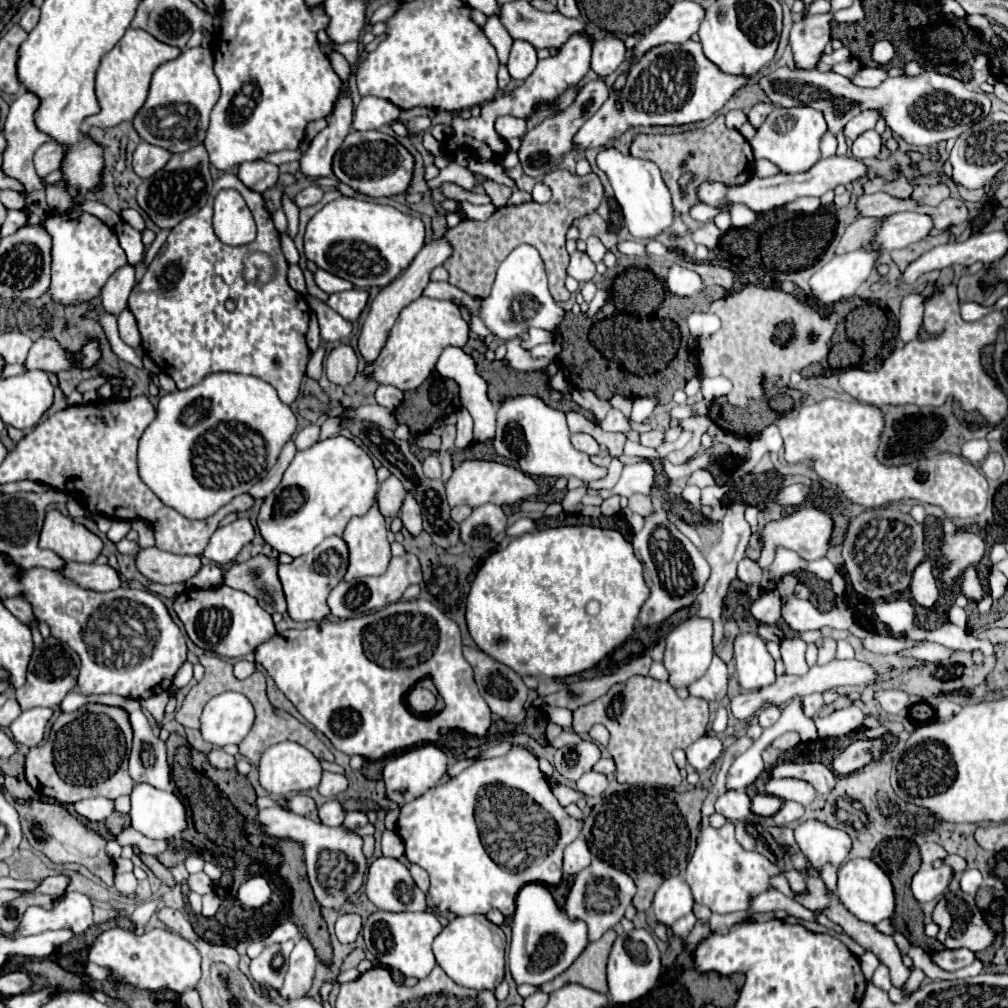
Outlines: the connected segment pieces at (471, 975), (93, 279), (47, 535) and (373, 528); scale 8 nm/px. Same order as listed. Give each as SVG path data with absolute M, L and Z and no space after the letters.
M483 914L453 918L435 938L433 954L445 974L467 988L495 990L505 974L505 934Z
M71 212L61 216L49 216L45 222L47 232L53 238L53 264L51 264L51 296L57 302L73 304L91 300L99 294L107 278L127 264L125 252L119 248L115 232L99 218L87 212Z
M53 508L45 516L39 548L53 550L69 562L93 562L101 554L103 542L83 524Z
M377 496L365 516L349 520L343 540L349 548L349 568L345 574L347 580L359 576L381 576L387 570L391 550L387 542L385 516L379 512Z

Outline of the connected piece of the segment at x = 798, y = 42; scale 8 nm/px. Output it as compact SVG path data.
M817 14L801 18L791 28L789 46L797 68L815 70L825 46L831 42L831 20L833 14Z

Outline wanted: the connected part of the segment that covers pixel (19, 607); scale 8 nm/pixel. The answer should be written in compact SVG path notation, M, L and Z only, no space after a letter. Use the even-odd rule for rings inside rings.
M9 598L9 600L5 600L5 608L15 618L19 618L23 624L31 626L31 622L33 622L33 610L31 610L31 604L25 598Z

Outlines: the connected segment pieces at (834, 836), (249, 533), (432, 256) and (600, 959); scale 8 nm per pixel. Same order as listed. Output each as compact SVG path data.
M817 820L799 824L795 828L795 840L815 870L819 870L825 862L839 866L851 850L851 838L843 830Z
M237 518L235 522L221 526L213 532L203 556L219 566L229 564L235 560L239 550L253 540L253 536L255 536L255 528L249 522L249 518Z
M443 238L425 244L423 250L421 250L421 252L415 256L415 260L411 262L411 266L409 266L399 278L395 278L389 286L385 286L385 288L377 294L377 298L371 302L369 314L367 314L365 322L363 322L361 336L359 336L359 352L361 352L363 360L365 360L365 364L371 364L371 362L377 360L379 352L383 350L383 344L387 342L387 336L389 336L391 328L395 326L395 320L399 318L399 312L401 312L407 304L411 304L413 300L417 300L419 296L423 296L423 290L425 290L427 284L429 284L429 274L431 274L431 270L433 270L435 266L441 266L449 256L451 256L451 246L449 246Z
M607 930L597 942L587 944L587 948L579 954L575 964L571 964L571 968L567 968L567 972L563 972L555 980L543 984L539 990L549 994L569 982L575 982L575 984L587 986L595 992L607 994L609 990L607 990L607 978L605 978L605 964L607 964L607 956L611 952L615 936L617 934L613 930Z

